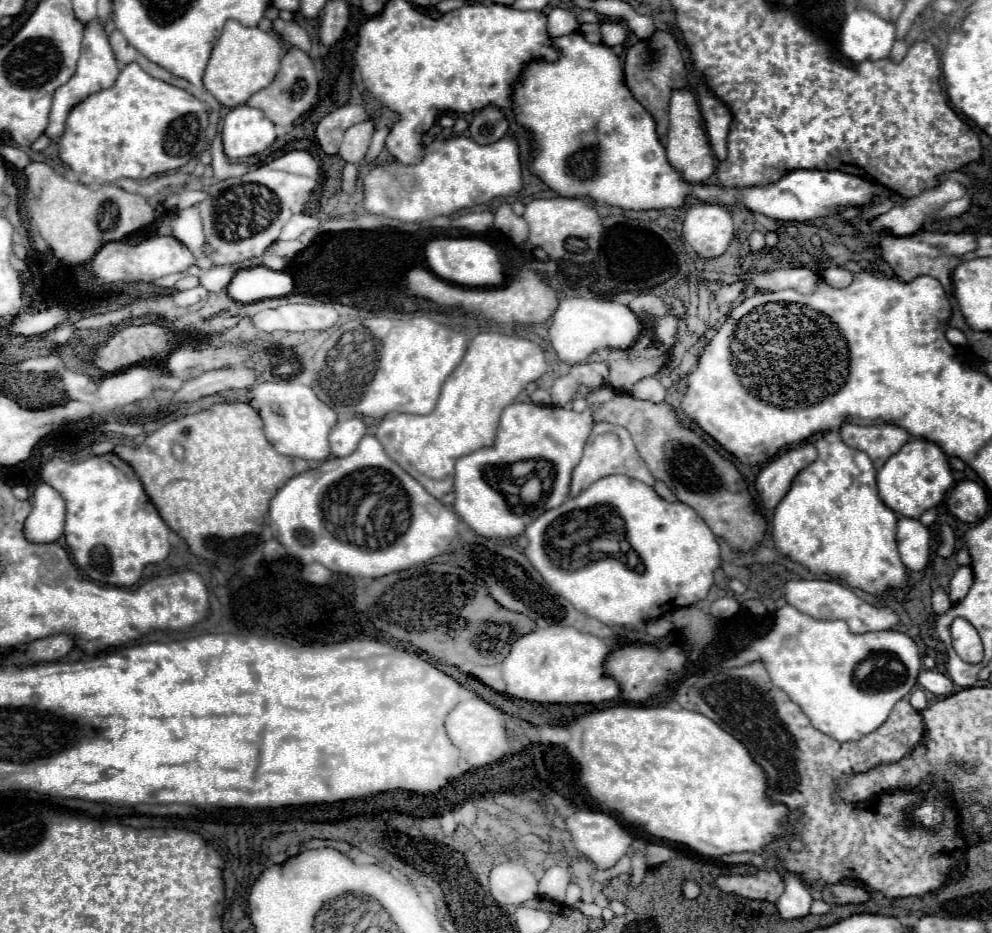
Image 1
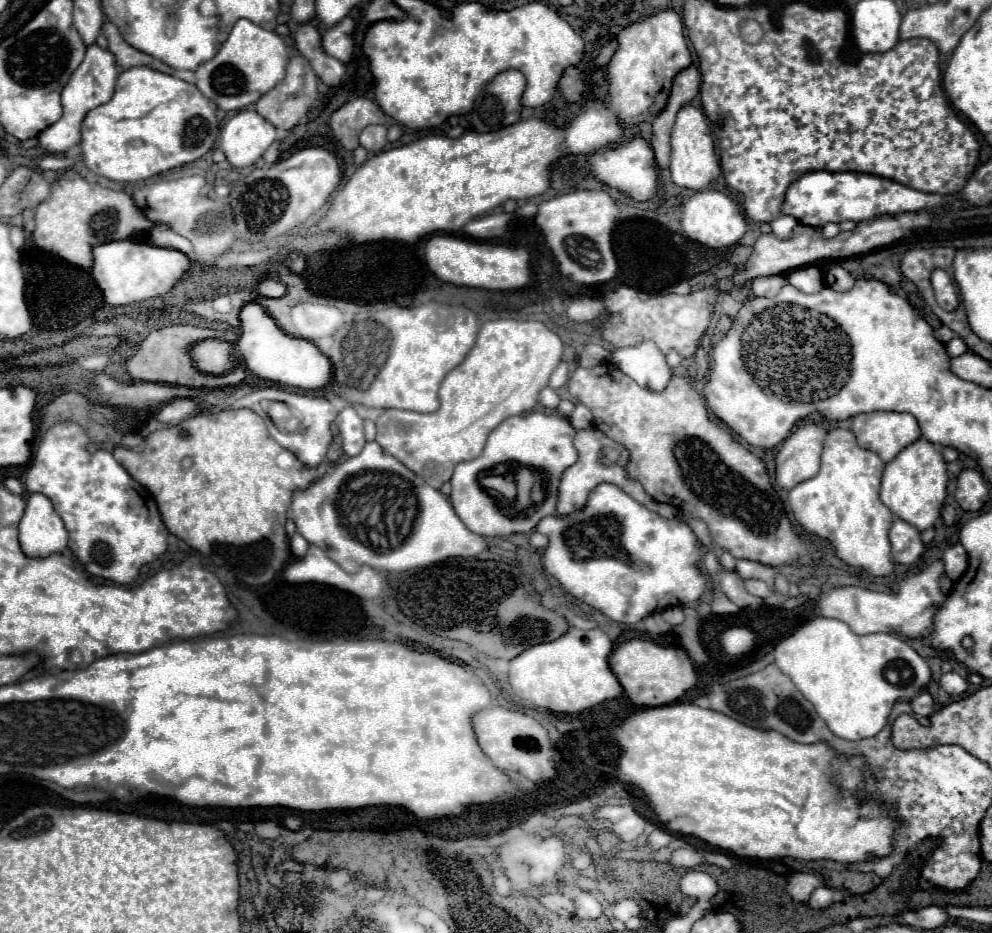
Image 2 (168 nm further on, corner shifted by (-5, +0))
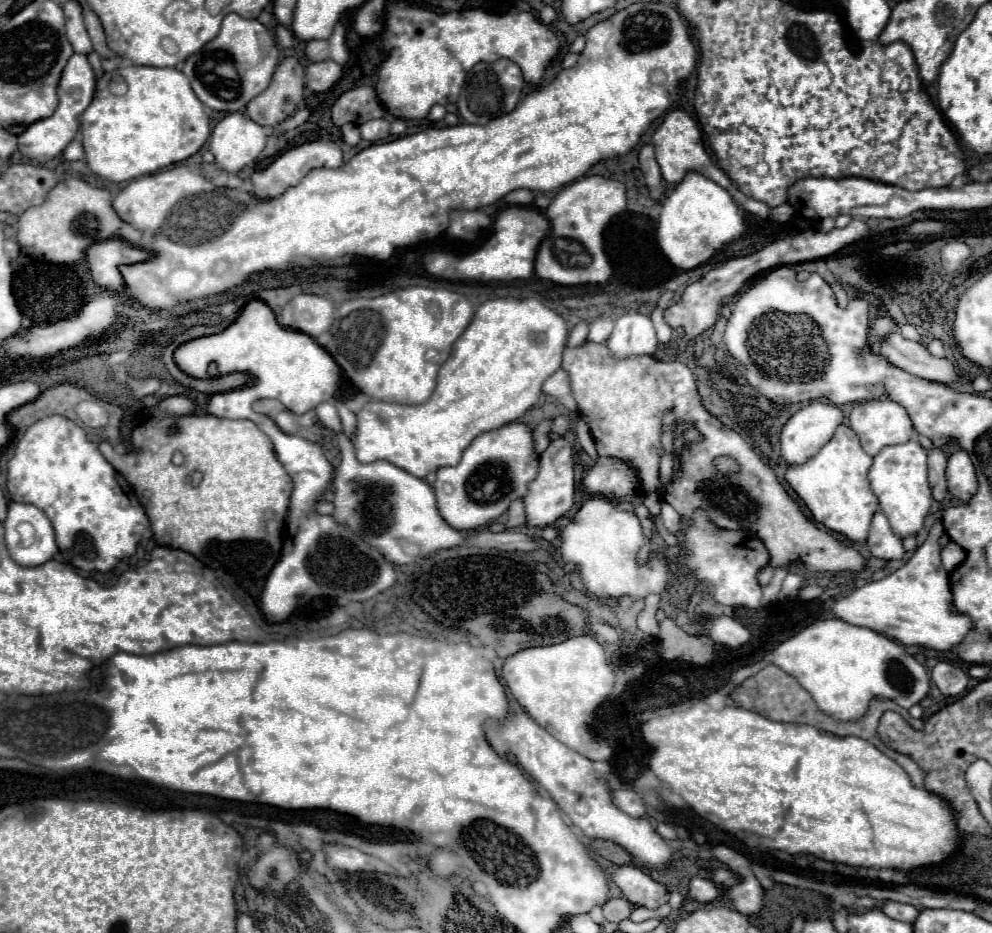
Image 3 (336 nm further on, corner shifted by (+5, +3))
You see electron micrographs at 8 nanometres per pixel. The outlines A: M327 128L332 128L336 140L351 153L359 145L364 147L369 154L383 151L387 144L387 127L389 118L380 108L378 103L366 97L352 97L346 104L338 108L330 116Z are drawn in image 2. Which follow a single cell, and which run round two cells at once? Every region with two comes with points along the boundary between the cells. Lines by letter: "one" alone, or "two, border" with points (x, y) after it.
A: two, border (387, 125), (368, 125), (358, 135), (359, 144)

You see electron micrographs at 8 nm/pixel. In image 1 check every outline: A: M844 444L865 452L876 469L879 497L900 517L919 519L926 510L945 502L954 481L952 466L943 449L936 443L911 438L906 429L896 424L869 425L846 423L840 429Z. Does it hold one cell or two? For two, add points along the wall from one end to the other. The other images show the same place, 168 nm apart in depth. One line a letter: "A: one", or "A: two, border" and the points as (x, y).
A: two, border (910, 437), (893, 455), (876, 471)

